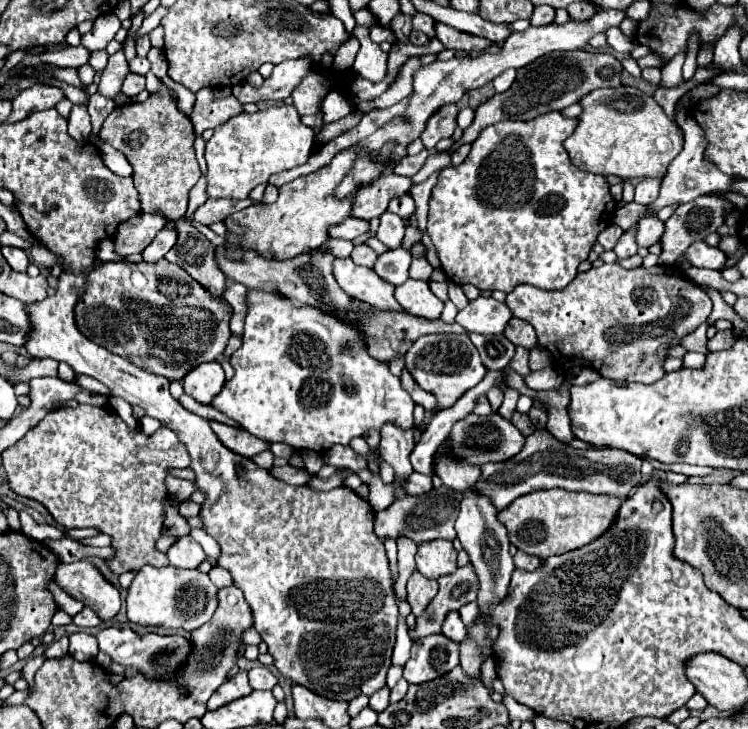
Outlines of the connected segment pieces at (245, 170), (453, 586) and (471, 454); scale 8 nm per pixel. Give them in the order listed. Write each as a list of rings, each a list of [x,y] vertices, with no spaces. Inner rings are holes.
[[[269,106],[259,112],[241,112],[215,128],[205,146],[207,160],[207,196],[211,200],[231,198],[245,200],[249,192],[265,184],[271,174],[305,164],[313,146],[315,132],[301,124],[295,106]]]
[[[471,564],[457,568],[453,574],[441,576],[439,580],[439,594],[431,600],[423,616],[417,618],[415,638],[423,638],[435,632],[441,632],[441,624],[451,610],[459,610],[467,602],[475,602],[479,594],[479,576]]]
[[[497,412],[489,414],[489,416],[477,416],[471,414],[463,420],[459,420],[451,434],[451,454],[457,458],[463,458],[471,464],[487,464],[487,462],[505,462],[509,458],[513,458],[517,452],[521,452],[523,448],[523,434],[507,420],[503,420]]]

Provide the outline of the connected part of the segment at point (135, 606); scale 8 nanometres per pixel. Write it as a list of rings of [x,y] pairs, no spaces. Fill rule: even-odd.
[[[143,566],[135,580],[129,586],[129,594],[127,594],[127,618],[129,622],[141,624],[141,626],[163,626],[163,628],[181,628],[185,632],[191,632],[199,626],[203,626],[215,612],[217,608],[217,588],[211,584],[207,574],[201,574],[199,570],[181,570],[175,566],[163,566],[163,568],[155,568],[155,566]],[[203,592],[205,594],[205,604],[199,606],[197,604],[197,596]]]

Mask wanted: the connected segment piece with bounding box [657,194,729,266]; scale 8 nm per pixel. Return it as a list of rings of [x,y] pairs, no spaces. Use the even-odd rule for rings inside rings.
[[[707,194],[707,196],[699,196],[683,206],[679,206],[675,210],[675,214],[665,222],[665,232],[661,236],[661,254],[659,254],[659,262],[663,266],[673,266],[677,262],[677,258],[695,242],[695,240],[703,240],[705,236],[709,236],[711,232],[715,232],[721,224],[723,224],[723,214],[725,208],[729,208],[729,200],[723,200],[715,194]]]

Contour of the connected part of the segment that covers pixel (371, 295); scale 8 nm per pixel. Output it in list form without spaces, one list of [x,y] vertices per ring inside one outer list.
[[[345,258],[333,262],[333,274],[349,296],[365,300],[375,308],[387,308],[389,312],[403,312],[403,308],[399,308],[399,302],[395,300],[395,286],[383,280],[375,270],[357,266],[351,258]]]

